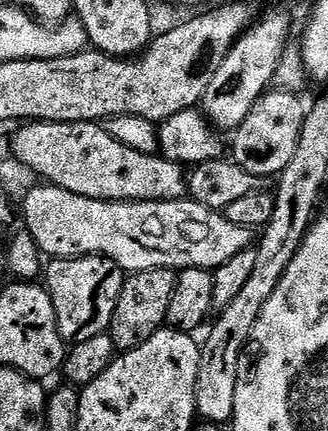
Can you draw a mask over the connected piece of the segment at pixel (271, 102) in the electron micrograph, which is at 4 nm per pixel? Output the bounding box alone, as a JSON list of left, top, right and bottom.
[230,89,305,177]

